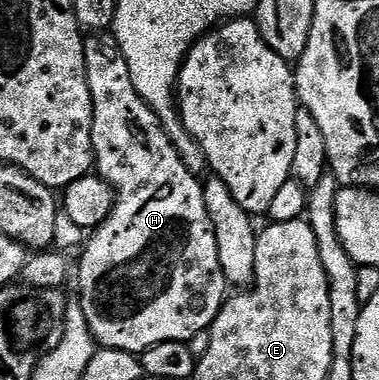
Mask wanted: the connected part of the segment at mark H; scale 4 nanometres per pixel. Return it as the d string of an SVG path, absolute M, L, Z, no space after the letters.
M91 33L84 38L85 61L87 62L87 80L89 81L89 93L93 101L93 125L91 126L91 140L95 146L95 162L97 173L104 181L115 190L115 207L109 213L109 217L90 232L85 246L82 248L83 260L77 263L77 279L79 275L79 299L77 306L85 313L85 321L91 330L96 344L100 348L112 347L122 351L141 353L153 345L161 345L161 341L181 341L187 343L197 333L208 330L211 322L217 317L217 313L223 308L223 304L229 295L229 284L225 273L221 269L221 257L217 257L217 237L213 233L213 225L207 216L205 209L205 197L203 196L203 183L200 176L189 173L185 161L177 153L177 149L169 141L157 113L145 100L139 96L135 88L135 80L129 77L129 61L125 61L125 53L117 45L114 34Z

